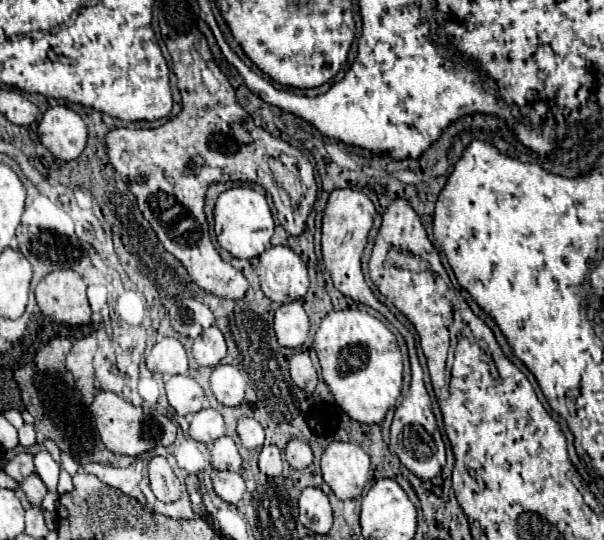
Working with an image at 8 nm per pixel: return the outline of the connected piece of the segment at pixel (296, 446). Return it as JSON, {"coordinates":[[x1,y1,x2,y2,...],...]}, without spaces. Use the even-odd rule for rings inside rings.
{"coordinates":[[294,438,294,440,290,440,286,444,284,452,286,452,288,464,292,468,296,468,296,470,302,470,302,468,306,468,306,466,312,464,312,450,310,450,308,442,302,442,302,440]]}

